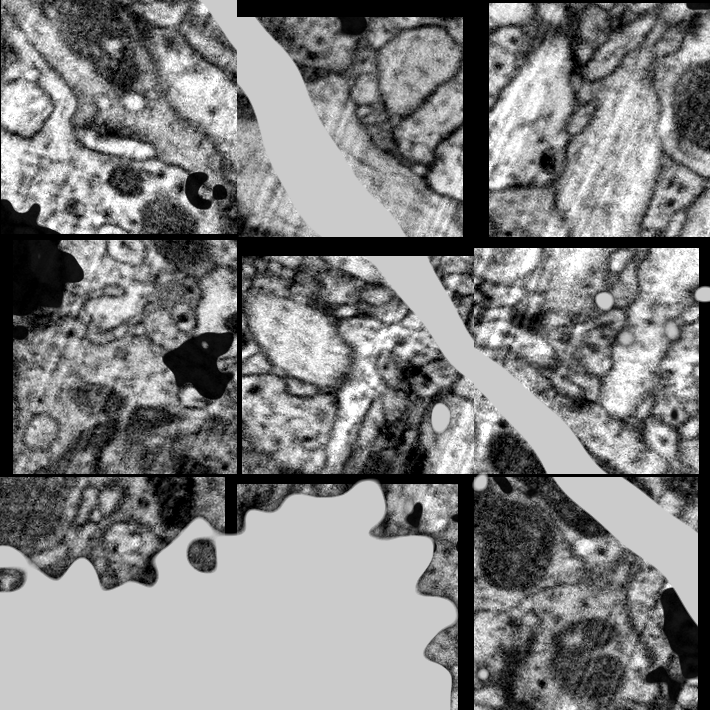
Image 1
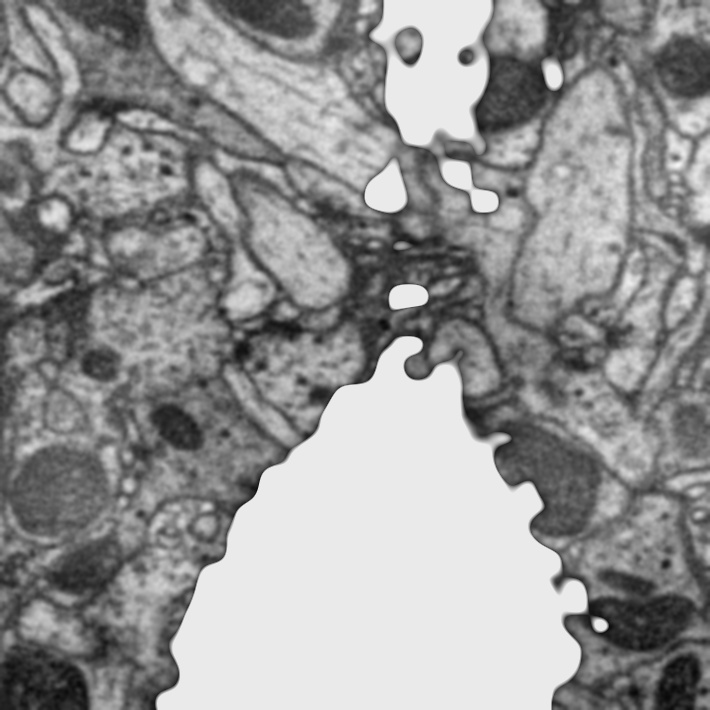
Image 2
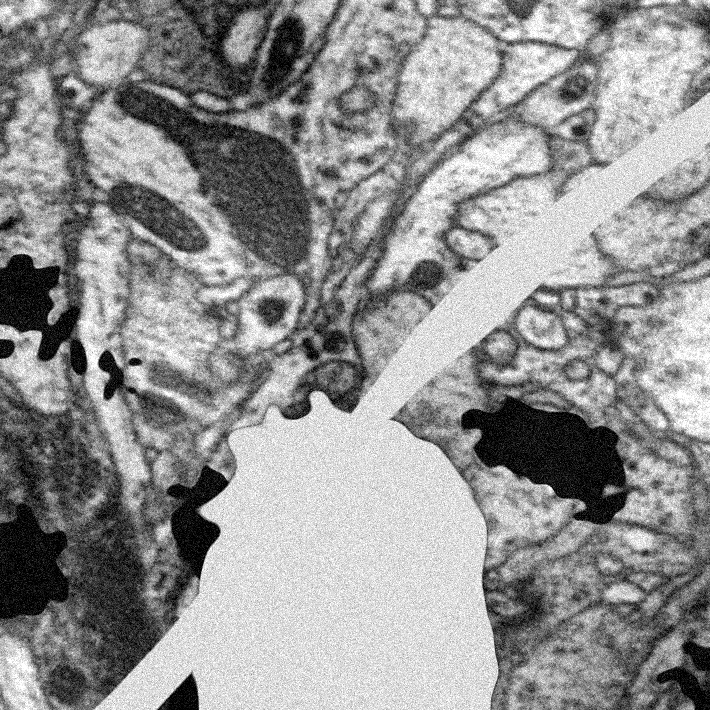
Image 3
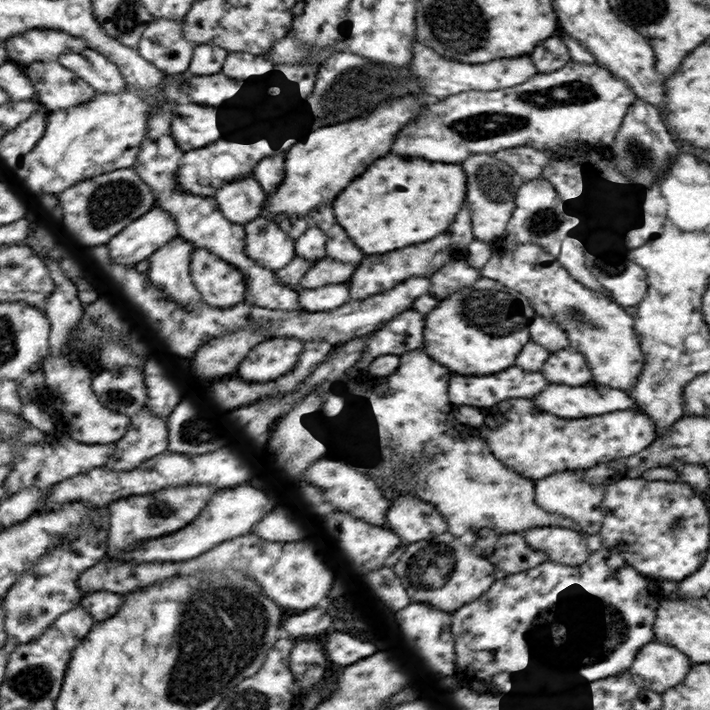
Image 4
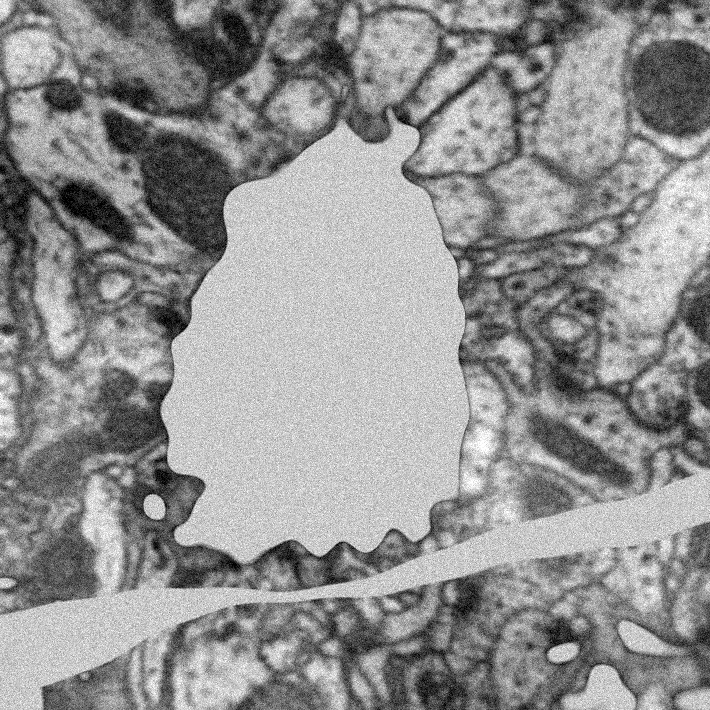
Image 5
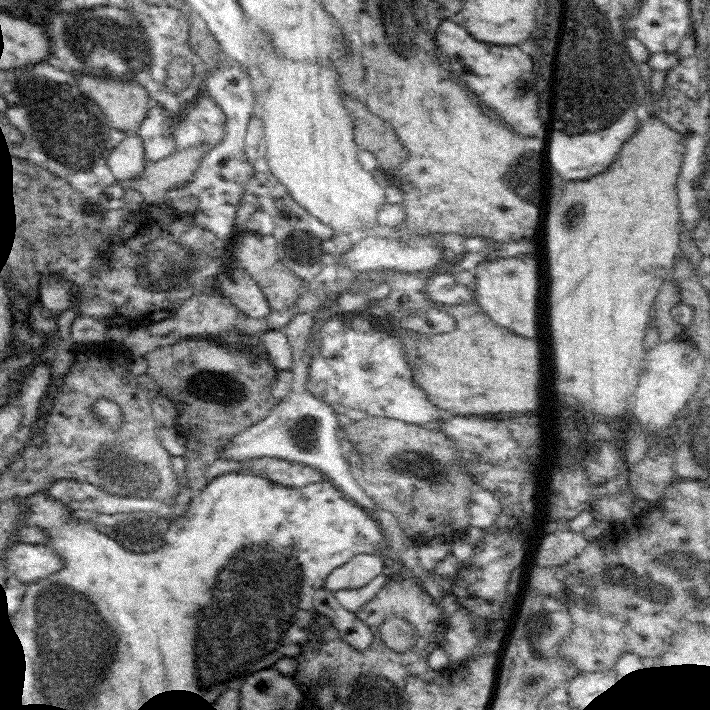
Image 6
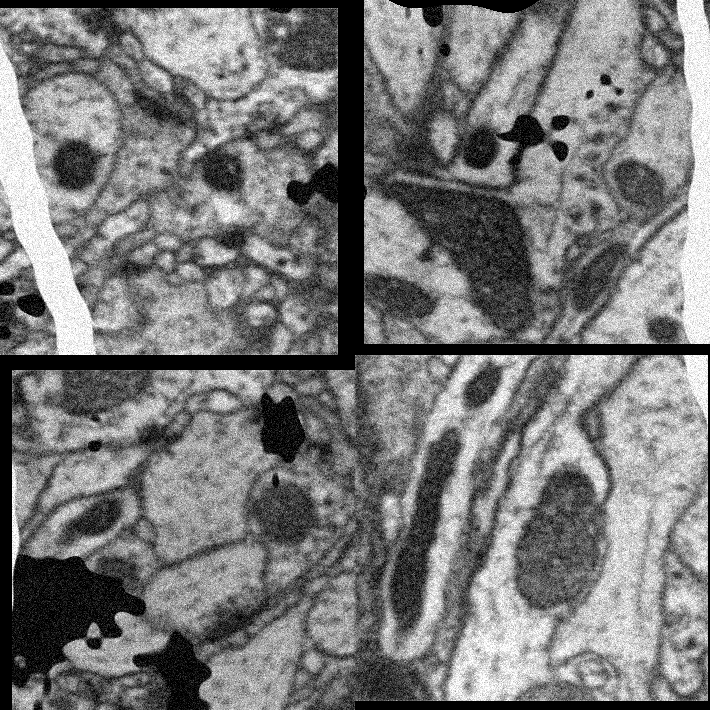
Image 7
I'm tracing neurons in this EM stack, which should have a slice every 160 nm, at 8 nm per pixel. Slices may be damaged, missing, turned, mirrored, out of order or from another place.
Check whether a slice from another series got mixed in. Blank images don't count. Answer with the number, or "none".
4

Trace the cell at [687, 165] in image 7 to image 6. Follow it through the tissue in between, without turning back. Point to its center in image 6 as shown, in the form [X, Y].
[499, 8]

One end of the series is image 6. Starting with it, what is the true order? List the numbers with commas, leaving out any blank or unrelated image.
6, 2, 1, 5, 3, 7

